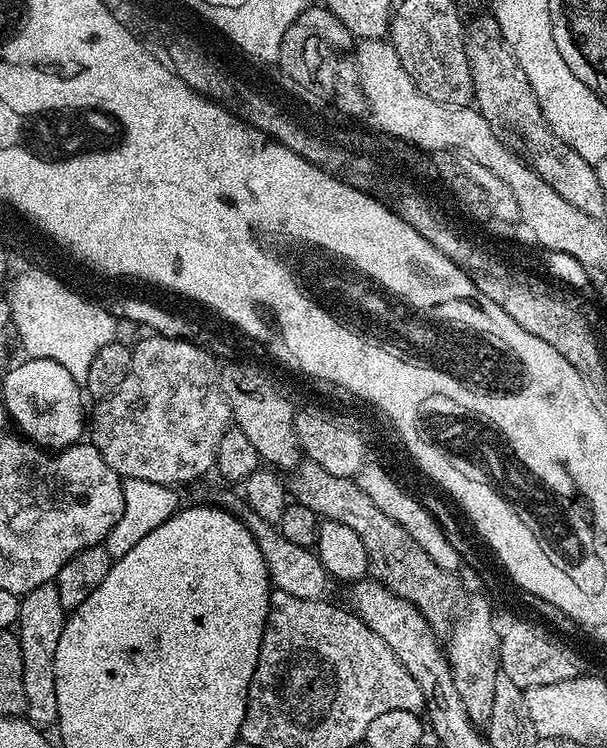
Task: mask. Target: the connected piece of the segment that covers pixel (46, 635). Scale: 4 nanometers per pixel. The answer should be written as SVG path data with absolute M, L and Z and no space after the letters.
M55 583L43 584L30 590L20 602L18 635L22 646L22 690L26 690L26 719L38 729L48 730L58 718L58 694L54 682L54 653L58 638L62 638L66 613L62 598L58 598Z

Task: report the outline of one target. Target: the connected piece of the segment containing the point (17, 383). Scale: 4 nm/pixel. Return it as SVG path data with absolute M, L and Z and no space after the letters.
M24 358L21 364L15 364L3 373L2 396L13 425L32 443L45 450L59 450L81 443L83 436L80 435L86 432L85 397L81 385L70 378L70 370L66 370L66 366L58 366L58 362L53 360Z

